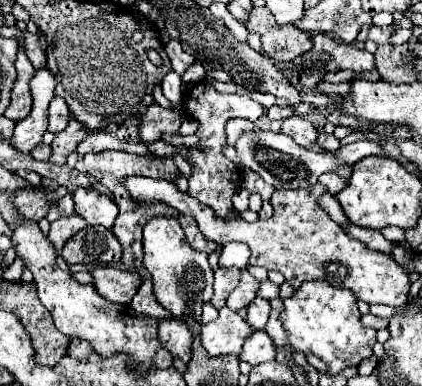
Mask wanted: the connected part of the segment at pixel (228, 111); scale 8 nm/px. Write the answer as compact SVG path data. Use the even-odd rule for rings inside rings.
M198 83L198 85L190 87L188 89L188 99L190 101L184 101L184 109L186 109L186 115L190 115L192 119L198 121L196 135L200 139L198 147L186 147L186 145L180 147L180 149L186 151L184 157L192 167L192 175L188 177L188 195L192 195L198 201L202 201L204 205L212 207L218 217L226 217L232 211L232 195L240 189L240 171L222 153L222 149L226 147L224 127L234 117L256 121L264 113L264 109L260 109L260 103L256 103L250 97L218 93L208 83Z

